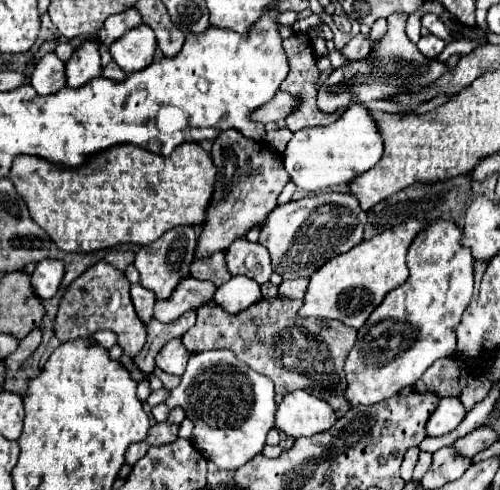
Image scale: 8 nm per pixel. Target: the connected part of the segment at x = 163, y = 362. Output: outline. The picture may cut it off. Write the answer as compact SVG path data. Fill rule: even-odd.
M173 339L159 351L159 355L155 357L155 363L161 371L169 375L181 375L185 371L189 355L191 353L185 349L185 345L181 345L181 339Z

